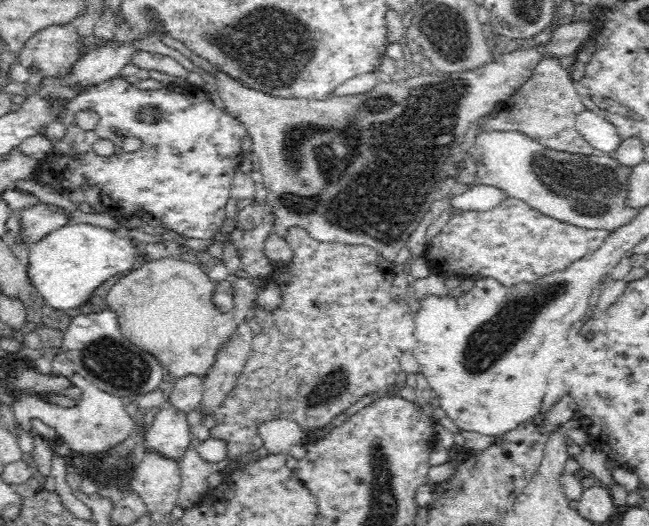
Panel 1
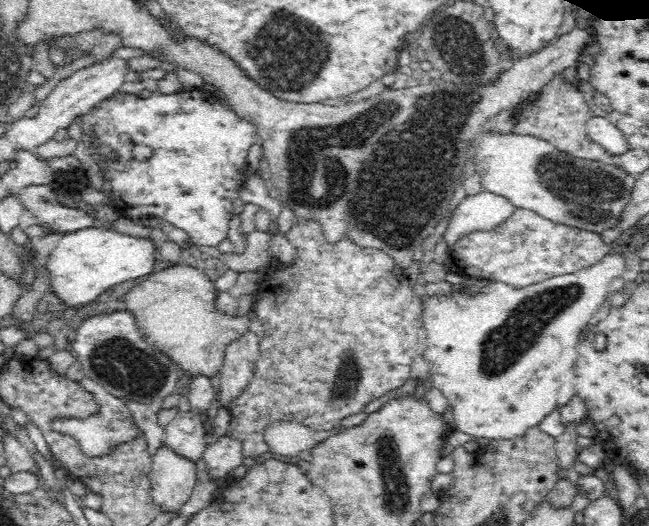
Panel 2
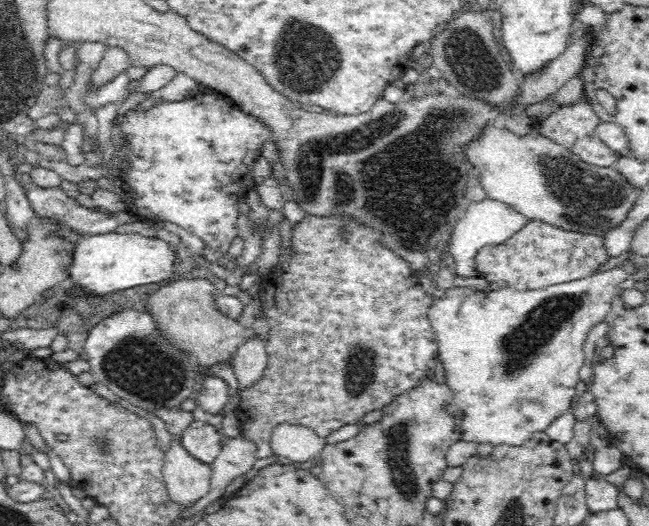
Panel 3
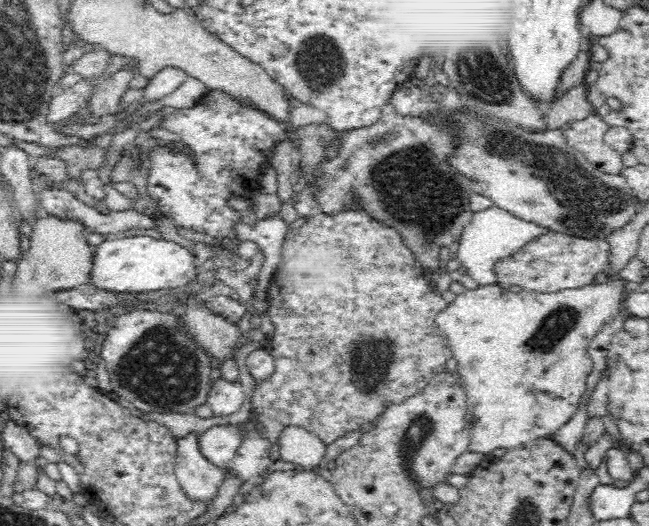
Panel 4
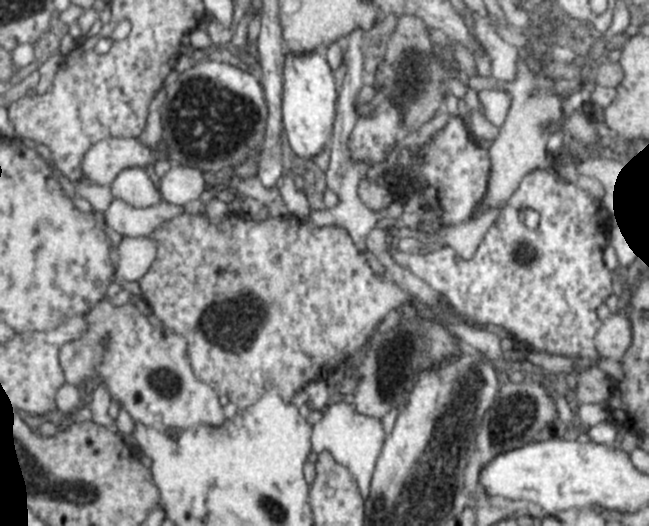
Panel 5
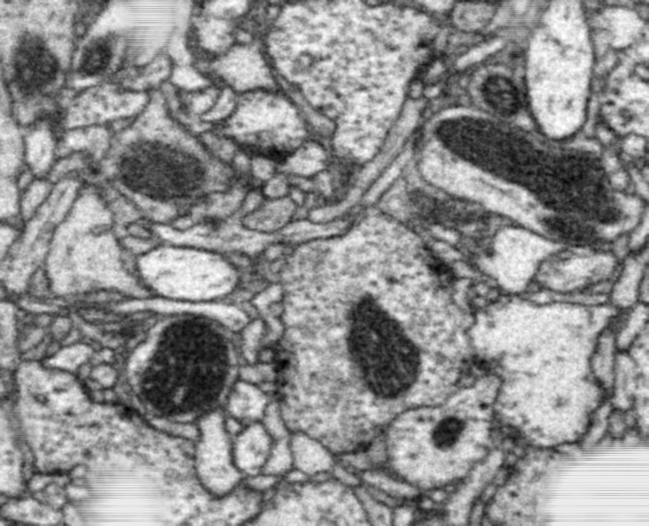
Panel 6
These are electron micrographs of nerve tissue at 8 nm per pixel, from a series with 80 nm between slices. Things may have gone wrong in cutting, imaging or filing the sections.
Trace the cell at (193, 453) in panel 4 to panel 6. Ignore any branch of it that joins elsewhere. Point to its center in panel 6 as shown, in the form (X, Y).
(212, 459)

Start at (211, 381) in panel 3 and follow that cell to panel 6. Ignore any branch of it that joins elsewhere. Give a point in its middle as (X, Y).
(246, 403)

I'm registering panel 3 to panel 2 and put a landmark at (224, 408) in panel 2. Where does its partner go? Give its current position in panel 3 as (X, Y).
(224, 408)

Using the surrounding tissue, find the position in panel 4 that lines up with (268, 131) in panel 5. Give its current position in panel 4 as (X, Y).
(189, 310)

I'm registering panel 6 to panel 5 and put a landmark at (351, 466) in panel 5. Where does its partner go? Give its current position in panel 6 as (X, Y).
(529, 250)

